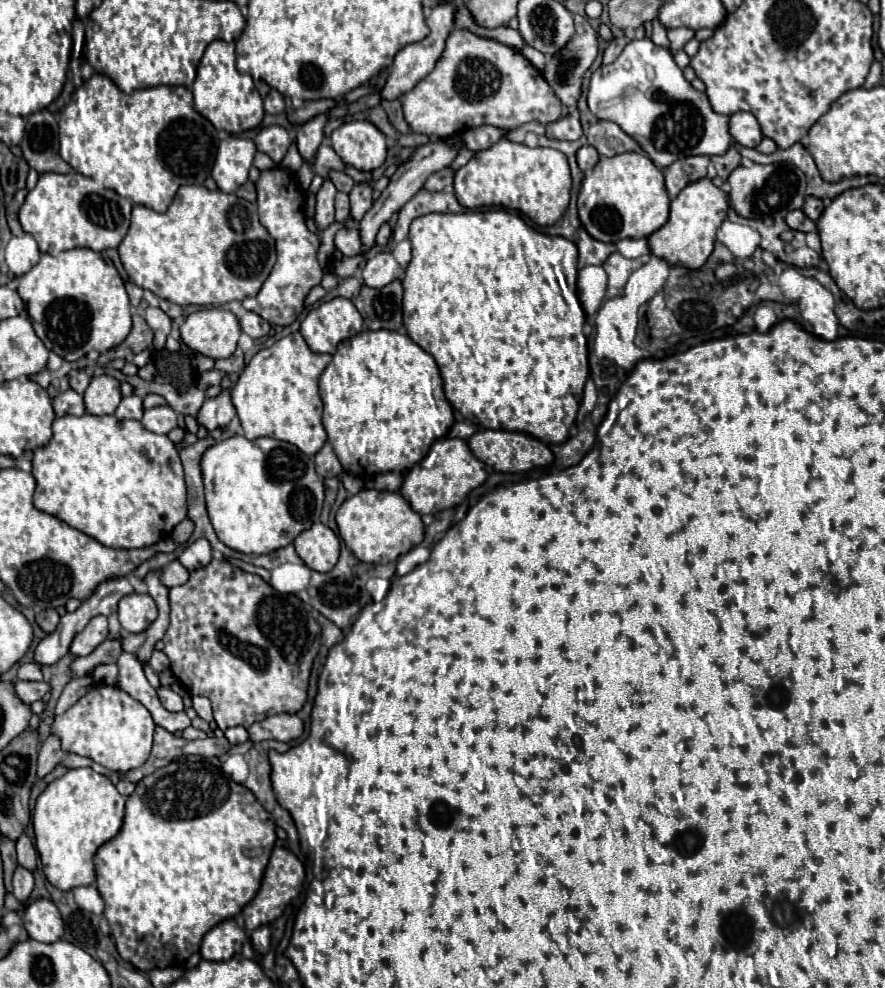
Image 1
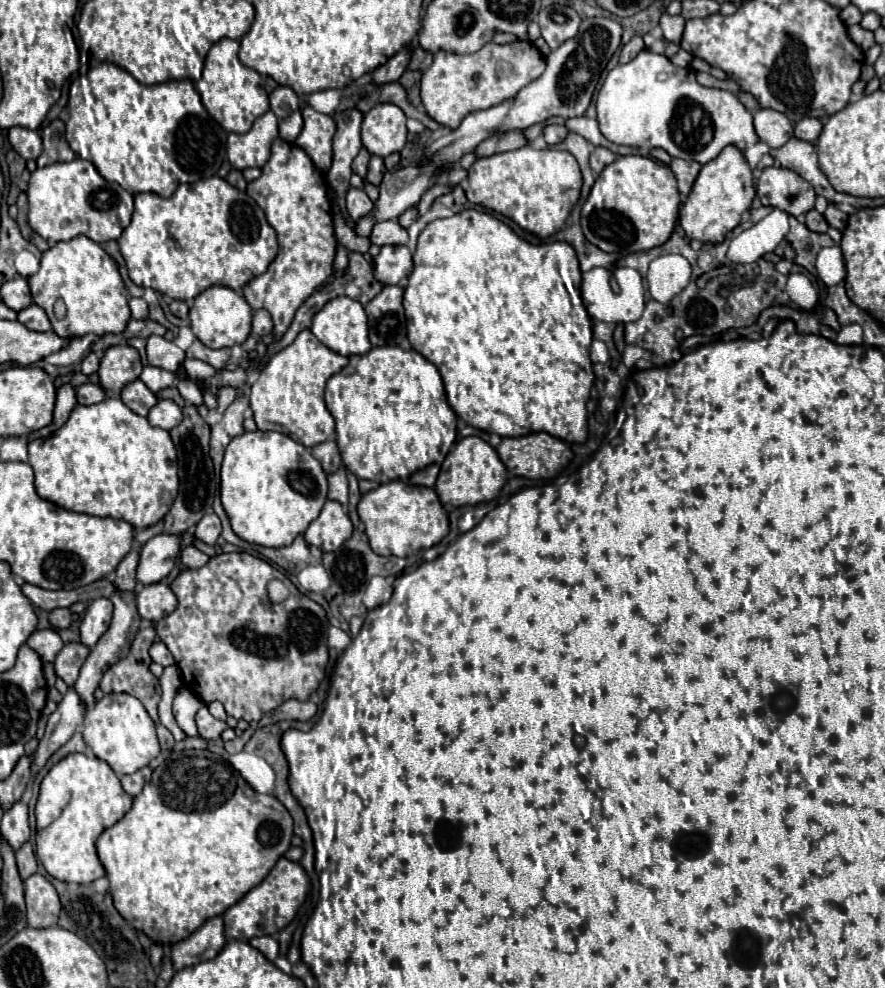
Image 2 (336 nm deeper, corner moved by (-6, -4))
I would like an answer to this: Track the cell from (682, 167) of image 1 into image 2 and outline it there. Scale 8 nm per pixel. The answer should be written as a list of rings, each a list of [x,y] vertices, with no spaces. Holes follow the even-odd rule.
[[[673,159],[671,161],[671,171],[675,173],[675,179],[679,183],[679,193],[681,193],[681,201],[687,199],[699,171],[701,171],[701,165],[697,161],[685,161],[685,159]]]

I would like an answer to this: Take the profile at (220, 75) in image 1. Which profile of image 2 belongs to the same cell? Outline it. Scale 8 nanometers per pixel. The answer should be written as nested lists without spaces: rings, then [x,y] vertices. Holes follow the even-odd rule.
[[[221,39],[215,43],[207,57],[205,57],[205,67],[203,67],[203,77],[195,85],[205,109],[209,115],[225,129],[233,133],[247,133],[257,117],[269,111],[269,97],[265,89],[261,87],[261,77],[255,69],[249,69],[241,65],[239,57],[239,41],[233,39]]]

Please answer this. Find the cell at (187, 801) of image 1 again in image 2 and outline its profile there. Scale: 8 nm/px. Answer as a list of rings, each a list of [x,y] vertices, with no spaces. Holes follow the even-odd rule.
[[[183,749],[183,751],[171,751],[171,755],[153,771],[153,779],[133,799],[133,807],[125,813],[125,817],[101,833],[101,837],[97,839],[97,855],[105,867],[107,879],[111,883],[113,905],[121,913],[121,917],[125,917],[125,921],[129,921],[137,933],[145,933],[153,943],[175,945],[177,941],[183,941],[185,937],[189,937],[189,933],[199,929],[209,917],[223,915],[227,907],[235,905],[251,887],[259,885],[273,869],[277,859],[285,855],[285,851],[291,845],[291,837],[293,837],[293,819],[289,811],[273,795],[263,795],[251,789],[249,783],[221,755],[215,755],[207,749],[205,751]]]

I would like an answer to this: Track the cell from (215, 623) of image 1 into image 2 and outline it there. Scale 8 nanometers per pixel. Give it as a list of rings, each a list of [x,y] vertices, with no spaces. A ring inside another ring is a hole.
[[[221,553],[211,557],[199,569],[183,569],[171,583],[177,597],[177,609],[157,623],[157,635],[167,645],[181,669],[183,687],[205,703],[223,703],[227,715],[245,721],[259,721],[287,699],[309,701],[325,677],[329,659],[327,631],[329,621],[325,609],[303,595],[279,569],[249,553]],[[279,579],[287,585],[289,597],[283,603],[273,603],[267,595],[267,583]]]

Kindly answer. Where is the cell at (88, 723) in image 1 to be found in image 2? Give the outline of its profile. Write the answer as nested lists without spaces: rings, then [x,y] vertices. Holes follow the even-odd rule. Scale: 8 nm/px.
[[[127,693],[105,695],[95,703],[93,709],[85,713],[83,721],[83,739],[91,747],[91,751],[109,763],[109,767],[117,775],[135,773],[141,767],[147,767],[153,757],[159,755],[159,741],[155,735],[155,723],[145,711],[143,703]]]

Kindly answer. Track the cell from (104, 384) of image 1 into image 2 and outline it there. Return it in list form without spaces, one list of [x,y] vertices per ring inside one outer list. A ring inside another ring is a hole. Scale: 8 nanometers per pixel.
[[[109,347],[101,359],[101,367],[99,367],[99,385],[105,391],[113,391],[115,395],[121,395],[123,387],[129,385],[131,381],[139,379],[143,371],[139,353],[129,347]]]

